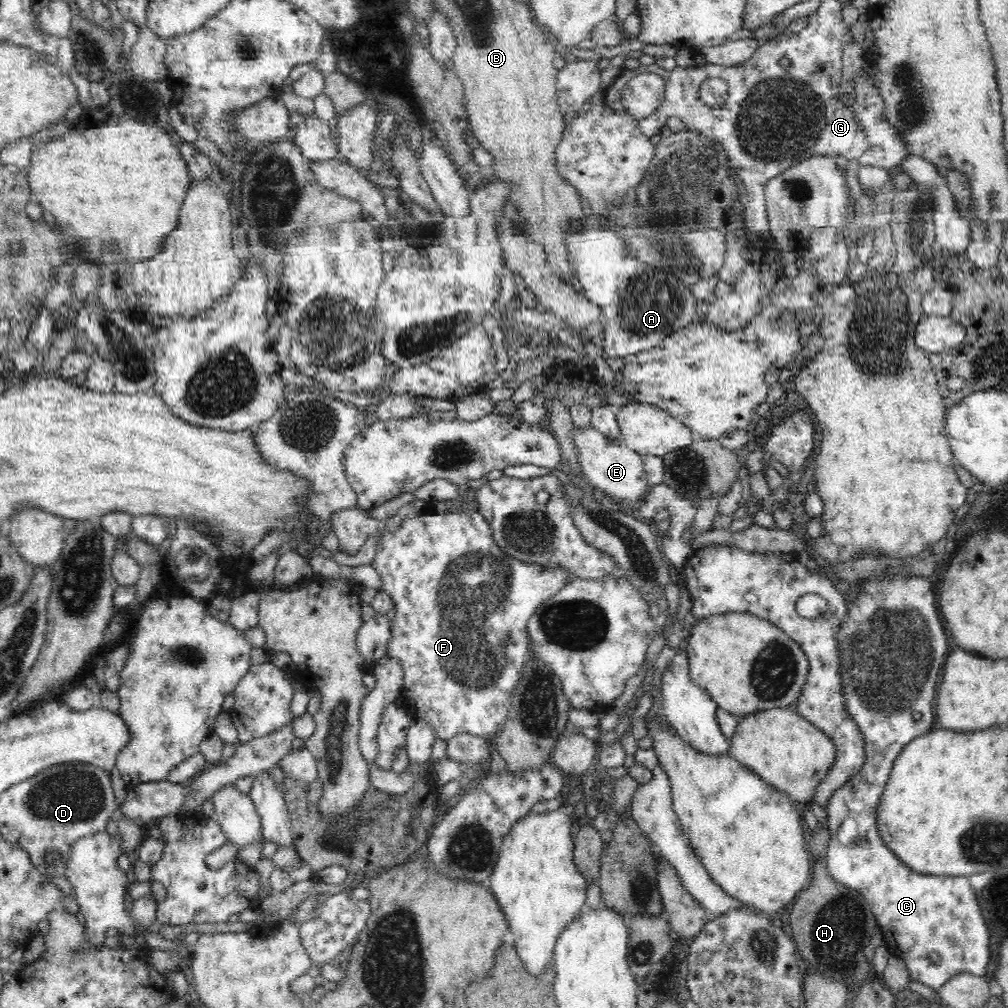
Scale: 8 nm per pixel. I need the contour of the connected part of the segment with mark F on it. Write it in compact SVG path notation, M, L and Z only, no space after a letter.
M462 504L462 512L454 514L450 512L442 515L433 511L431 507L426 507L417 516L407 519L398 527L394 534L385 533L379 542L377 556L372 565L376 569L382 581L382 590L392 599L394 605L394 618L390 620L390 638L386 644L386 657L394 659L402 667L402 688L400 697L402 708L412 719L423 720L427 726L432 728L436 739L448 740L458 733L473 734L482 737L493 743L496 736L500 736L500 730L504 730L504 722L508 720L510 706L512 706L512 694L516 686L520 684L526 662L529 660L529 634L527 633L527 620L537 611L537 608L548 598L552 598L558 590L564 588L564 584L570 578L571 574L562 569L548 569L526 565L513 557L500 551L500 546L494 543L492 528L484 521L484 517L478 511L468 510L467 505Z

